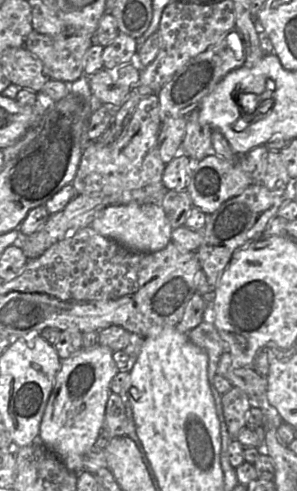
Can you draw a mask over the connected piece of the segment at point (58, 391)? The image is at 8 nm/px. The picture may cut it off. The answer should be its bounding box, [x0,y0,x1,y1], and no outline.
[37,345,119,474]

